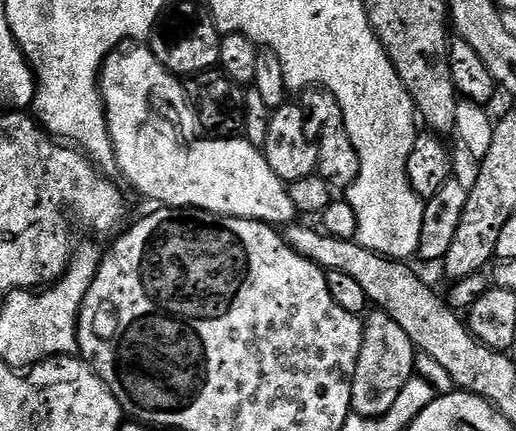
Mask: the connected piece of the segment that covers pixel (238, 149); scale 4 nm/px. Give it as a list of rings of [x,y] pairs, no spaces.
[[[136,45],[133,51],[117,50],[104,60],[104,66],[100,69],[100,96],[104,102],[104,116],[108,122],[108,133],[110,141],[113,145],[114,157],[116,158],[115,170],[124,174],[124,179],[137,191],[140,195],[145,195],[148,199],[153,199],[153,204],[163,205],[166,207],[193,207],[195,211],[209,211],[211,215],[225,215],[226,217],[238,217],[239,219],[253,219],[254,221],[262,221],[263,223],[271,223],[273,225],[291,225],[297,222],[298,212],[294,201],[290,201],[290,193],[288,192],[288,184],[283,183],[274,173],[274,169],[270,169],[270,165],[266,161],[263,150],[261,148],[250,145],[248,140],[243,137],[203,137],[204,139],[196,139],[193,143],[180,143],[180,135],[176,132],[176,127],[159,111],[156,106],[159,105],[160,99],[164,99],[168,95],[168,80],[170,74],[158,61],[158,57],[147,46]]]

